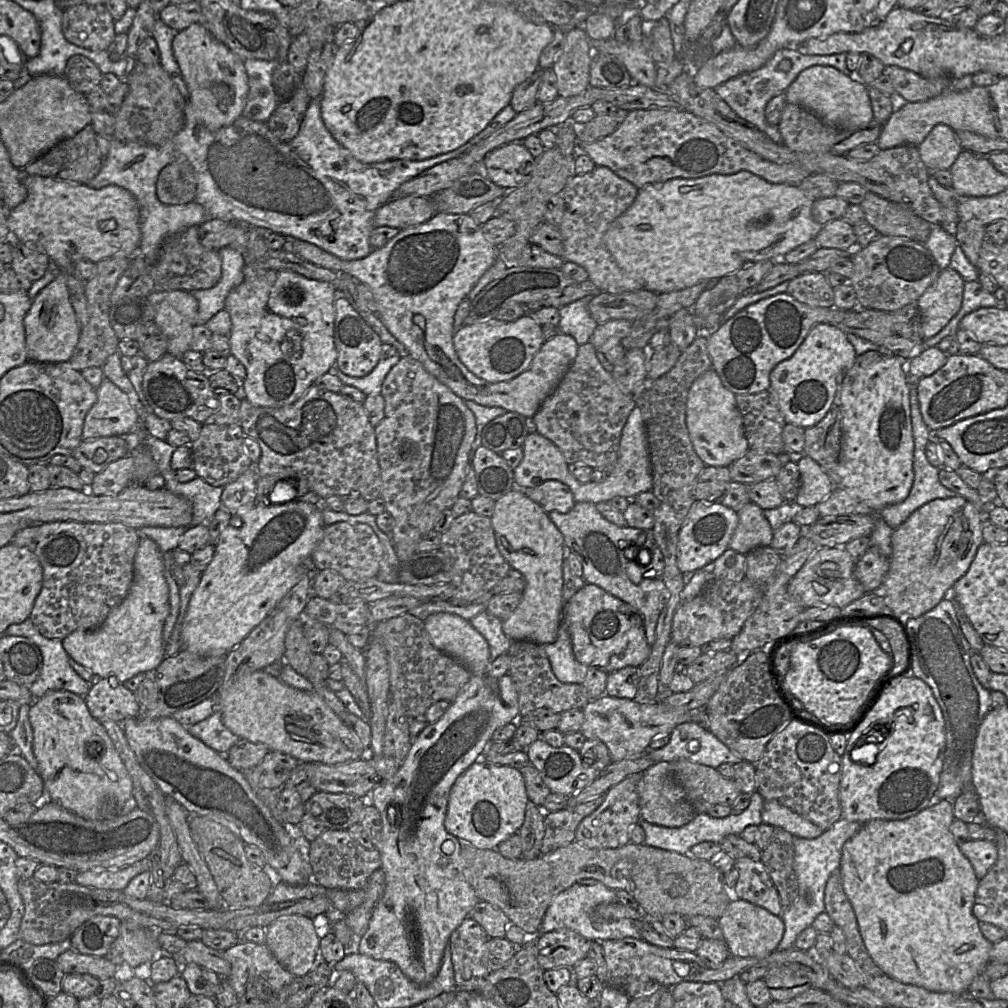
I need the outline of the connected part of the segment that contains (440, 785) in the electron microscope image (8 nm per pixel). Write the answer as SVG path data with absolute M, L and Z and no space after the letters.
M486 674L472 675L443 716L429 723L413 740L395 775L371 791L368 801L377 808L382 820L377 850L385 874L385 889L373 909L366 932L356 938L354 950L361 955L395 963L407 978L418 985L426 985L437 976L452 932L480 901L464 877L461 843L445 829L451 788L456 779L486 753L494 731L517 722L519 717L518 695L508 674L497 680L496 691Z

